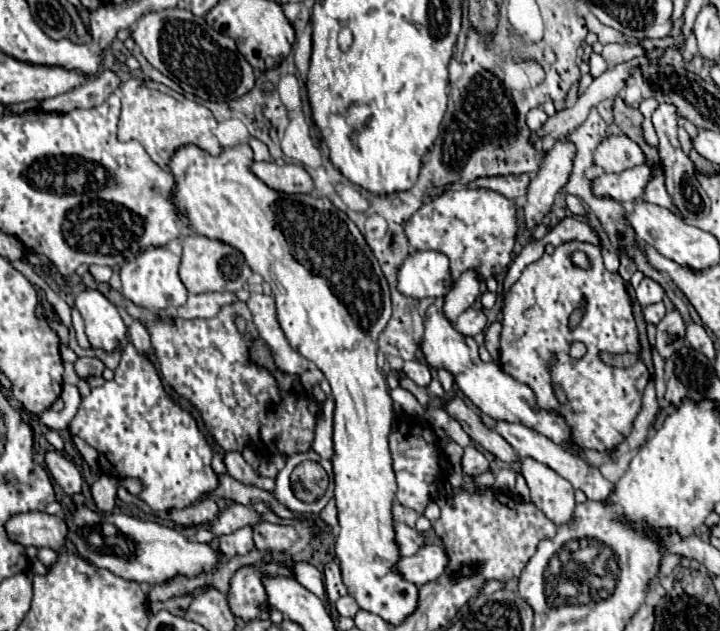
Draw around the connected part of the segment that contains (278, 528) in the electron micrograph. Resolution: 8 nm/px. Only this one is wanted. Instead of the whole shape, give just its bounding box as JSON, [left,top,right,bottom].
[252,523,298,551]

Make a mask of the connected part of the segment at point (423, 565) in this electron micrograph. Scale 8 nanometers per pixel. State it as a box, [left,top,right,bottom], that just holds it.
[396,543,446,585]

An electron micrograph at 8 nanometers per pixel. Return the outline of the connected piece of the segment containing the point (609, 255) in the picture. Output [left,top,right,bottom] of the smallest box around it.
[602,249,620,272]

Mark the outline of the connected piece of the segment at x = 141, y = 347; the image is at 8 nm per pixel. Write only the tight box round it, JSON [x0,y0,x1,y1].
[128,321,152,357]

